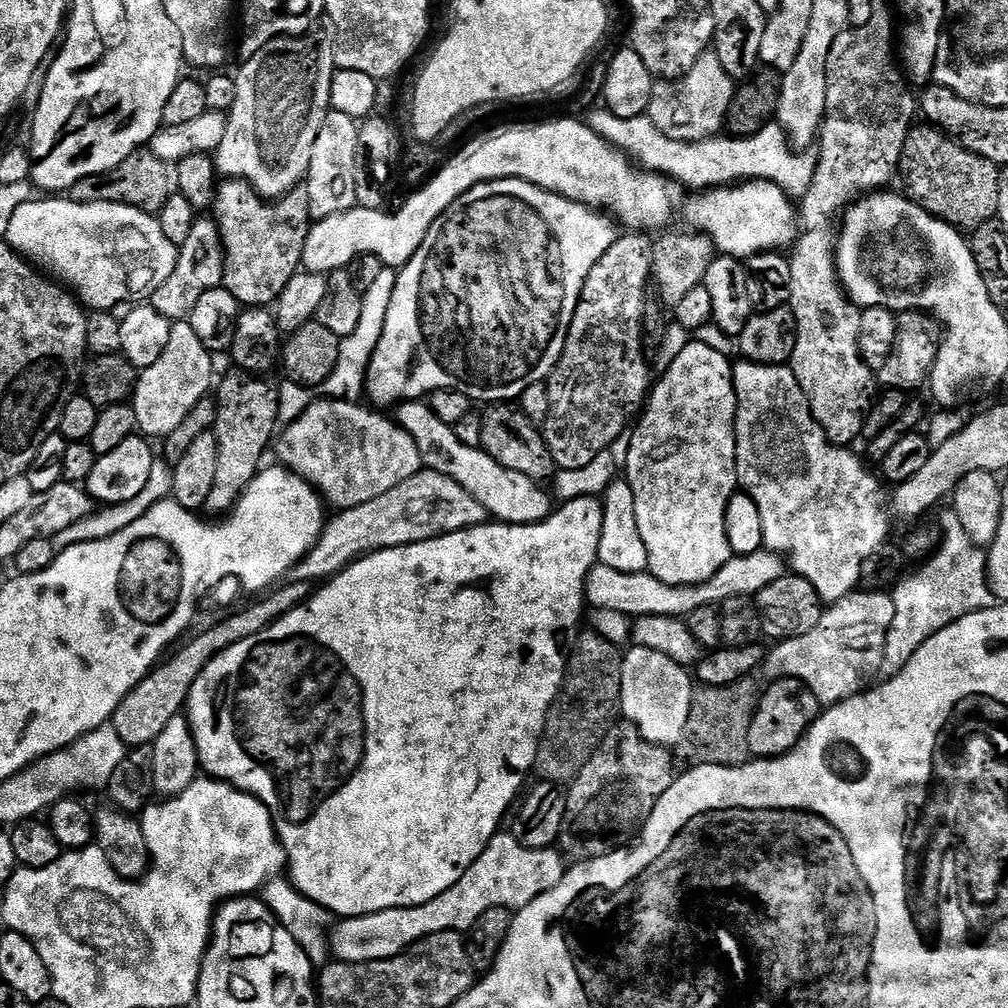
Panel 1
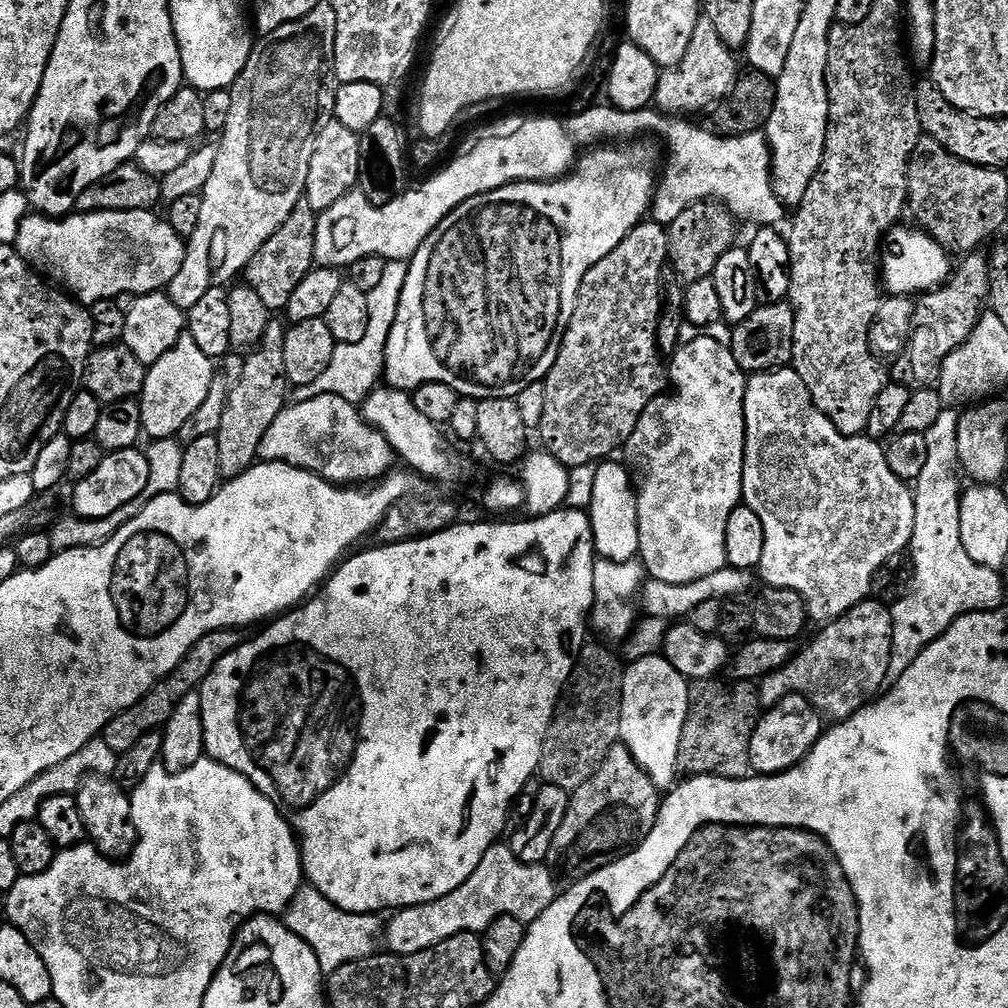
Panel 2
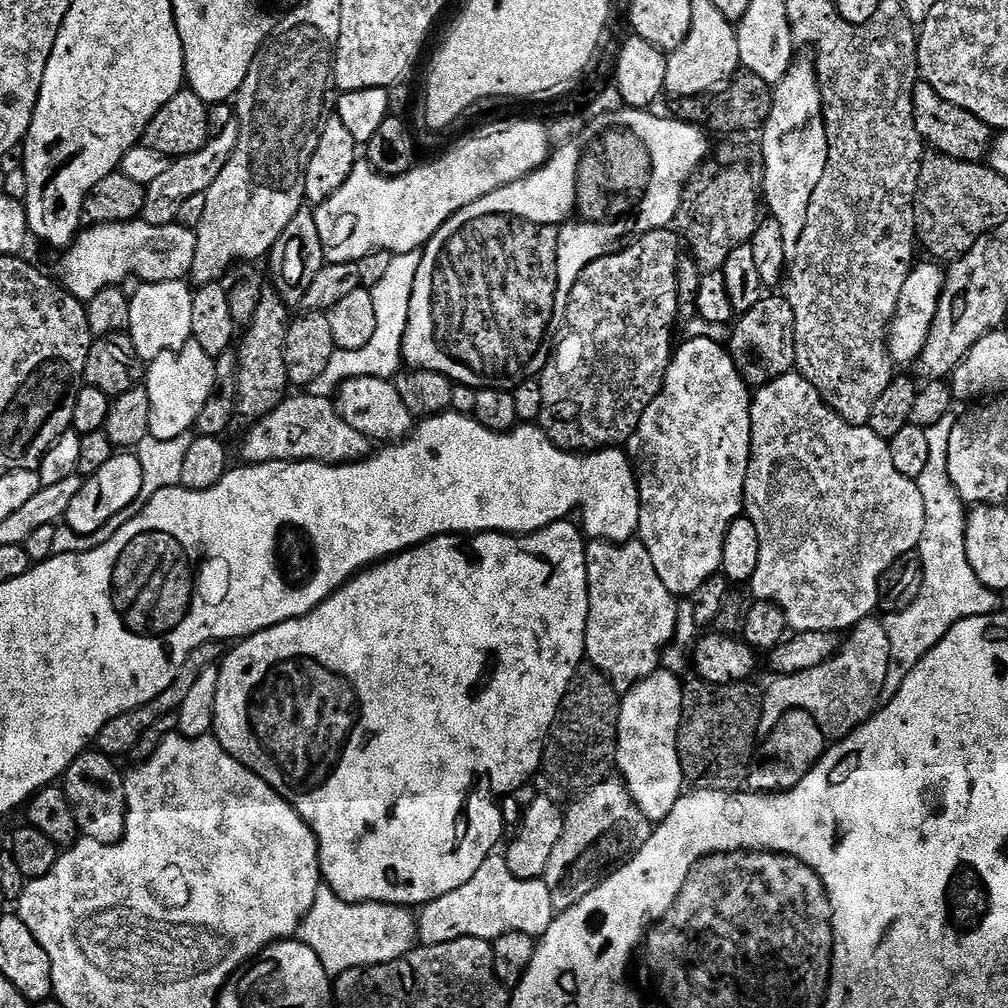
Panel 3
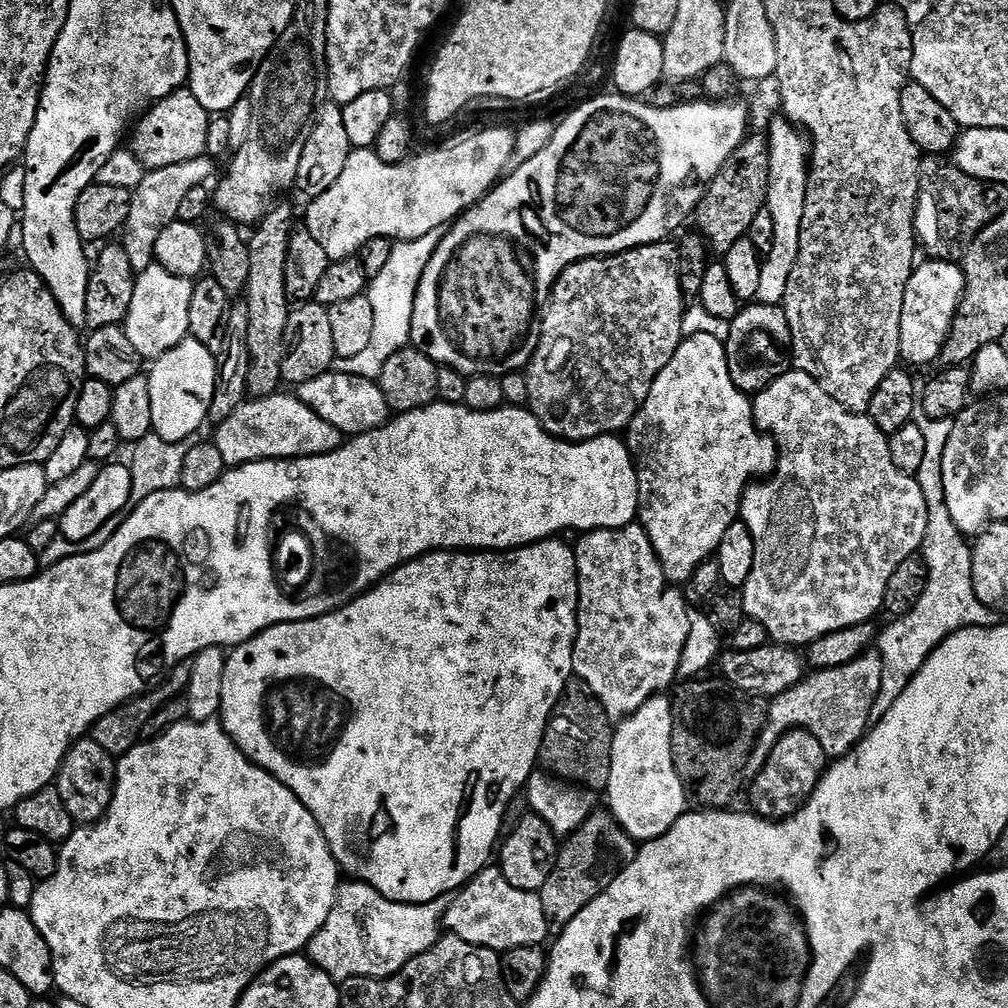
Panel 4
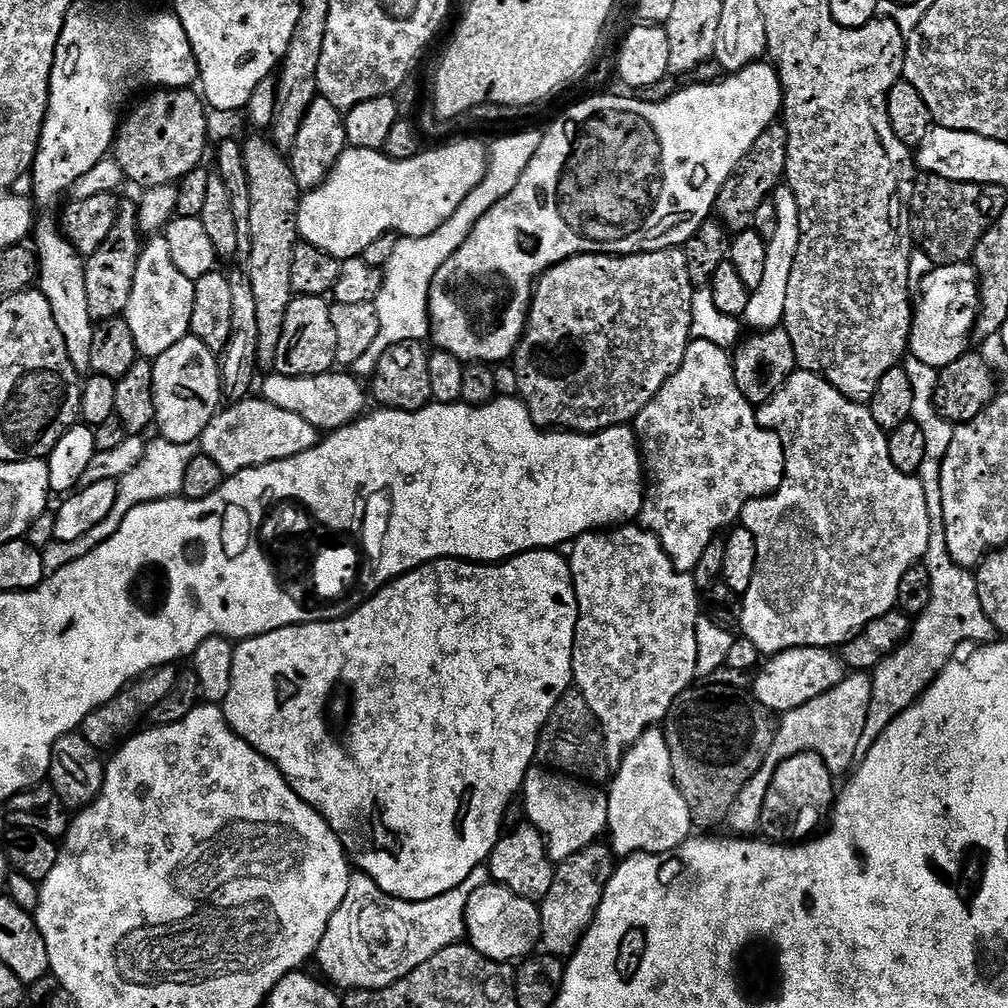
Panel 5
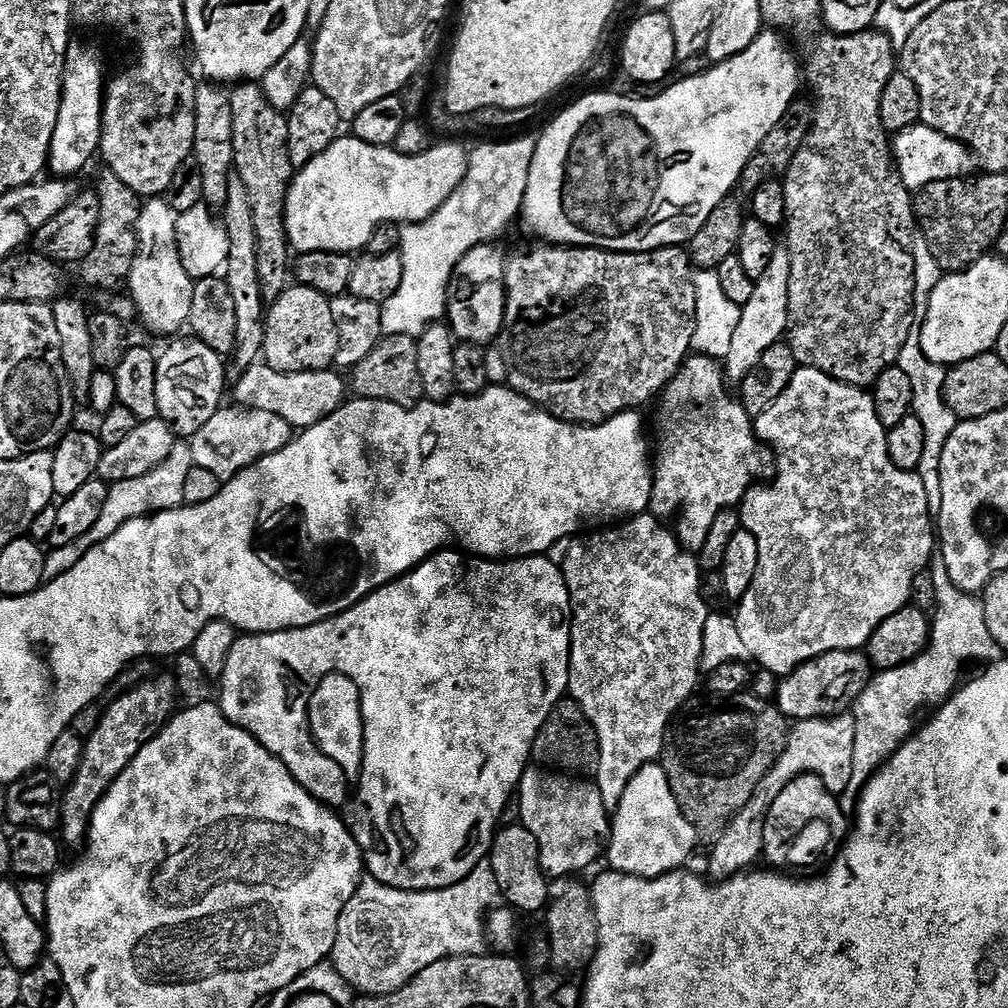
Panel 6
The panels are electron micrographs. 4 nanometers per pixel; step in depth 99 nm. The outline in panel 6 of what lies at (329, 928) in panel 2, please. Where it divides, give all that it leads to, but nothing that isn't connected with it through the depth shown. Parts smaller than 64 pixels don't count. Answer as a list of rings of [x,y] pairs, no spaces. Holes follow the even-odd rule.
[[[482,862],[462,882],[449,888],[429,888],[427,892],[407,892],[391,888],[365,875],[356,887],[354,898],[346,902],[338,922],[338,934],[330,960],[338,975],[357,993],[385,996],[406,986],[426,966],[448,956],[479,956],[486,948],[486,917],[501,899],[500,887],[494,878],[491,863]]]

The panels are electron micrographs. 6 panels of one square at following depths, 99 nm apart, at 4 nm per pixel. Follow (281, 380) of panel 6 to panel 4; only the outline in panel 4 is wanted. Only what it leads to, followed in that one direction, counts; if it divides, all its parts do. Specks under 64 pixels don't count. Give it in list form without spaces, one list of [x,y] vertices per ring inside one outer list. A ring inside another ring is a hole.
[[[329,370],[326,374],[299,385],[298,395],[302,402],[306,402],[306,406],[310,406],[310,410],[322,414],[322,418],[326,418],[330,426],[334,426],[348,438],[380,428],[390,419],[386,394],[382,394],[379,383],[354,374]]]

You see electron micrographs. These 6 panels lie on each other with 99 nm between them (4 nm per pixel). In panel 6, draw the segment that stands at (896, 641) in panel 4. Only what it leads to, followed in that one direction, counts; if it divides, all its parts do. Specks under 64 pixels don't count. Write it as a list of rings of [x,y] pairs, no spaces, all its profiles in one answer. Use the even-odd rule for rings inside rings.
[[[913,330],[906,338],[904,348],[900,352],[898,367],[906,370],[910,377],[910,386],[914,386],[914,402],[912,410],[922,422],[922,430],[926,430],[926,450],[922,450],[922,462],[918,469],[918,475],[922,486],[926,486],[926,498],[928,510],[938,514],[942,510],[942,482],[940,481],[940,467],[942,466],[942,450],[944,444],[954,434],[957,426],[956,416],[946,406],[944,401],[944,377],[946,368],[943,364],[936,364],[926,354],[920,345],[919,331]],[[933,559],[930,571],[936,587],[936,607],[931,617],[932,636],[928,639],[928,649],[914,658],[914,662],[906,662],[906,666],[876,672],[869,679],[864,693],[856,699],[853,789],[863,789],[868,779],[876,775],[905,740],[913,735],[912,716],[918,715],[927,704],[943,704],[956,691],[961,683],[960,671],[964,664],[971,660],[995,662],[1001,659],[1002,650],[986,626],[983,603],[973,593],[958,590],[958,586],[950,582],[944,560]]]

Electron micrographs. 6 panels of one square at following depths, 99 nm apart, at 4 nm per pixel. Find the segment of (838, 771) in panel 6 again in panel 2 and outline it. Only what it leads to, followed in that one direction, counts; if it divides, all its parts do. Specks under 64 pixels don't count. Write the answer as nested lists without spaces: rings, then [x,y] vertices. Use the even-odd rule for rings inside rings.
[[[869,598],[821,628],[824,629],[787,664],[759,681],[760,702],[765,709],[790,695],[805,696],[825,721],[843,722],[881,695],[892,653],[891,607]]]

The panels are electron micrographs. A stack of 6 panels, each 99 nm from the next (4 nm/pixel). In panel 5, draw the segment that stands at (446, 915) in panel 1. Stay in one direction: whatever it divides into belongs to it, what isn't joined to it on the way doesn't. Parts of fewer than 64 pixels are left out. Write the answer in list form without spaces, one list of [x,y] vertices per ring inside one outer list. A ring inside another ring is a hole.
[[[495,882],[483,884],[470,894],[464,926],[467,943],[491,960],[519,962],[533,955],[540,944],[539,907]]]

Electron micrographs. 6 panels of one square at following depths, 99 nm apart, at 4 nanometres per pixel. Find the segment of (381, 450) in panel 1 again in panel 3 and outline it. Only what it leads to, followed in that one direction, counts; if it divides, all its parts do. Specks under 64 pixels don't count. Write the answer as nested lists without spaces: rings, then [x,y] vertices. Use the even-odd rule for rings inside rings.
[[[289,395],[274,410],[255,421],[244,436],[241,461],[269,464],[275,460],[313,460],[319,464],[354,464],[373,451],[373,441],[358,434],[336,413],[335,403],[327,396]]]

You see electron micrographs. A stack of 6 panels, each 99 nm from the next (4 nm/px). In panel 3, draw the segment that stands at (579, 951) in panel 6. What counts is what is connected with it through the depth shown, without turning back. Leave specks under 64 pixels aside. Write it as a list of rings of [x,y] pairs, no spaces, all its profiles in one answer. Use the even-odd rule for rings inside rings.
[[[609,778],[588,792],[579,793],[572,805],[567,805],[562,826],[562,838],[546,862],[543,882],[550,890],[550,902],[557,913],[570,910],[590,890],[594,890],[610,873],[631,860],[652,836],[654,824],[639,809],[623,779]]]

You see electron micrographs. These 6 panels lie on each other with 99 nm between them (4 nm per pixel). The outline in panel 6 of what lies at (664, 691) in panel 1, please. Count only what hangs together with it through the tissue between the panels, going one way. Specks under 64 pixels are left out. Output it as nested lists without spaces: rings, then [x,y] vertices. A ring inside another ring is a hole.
[[[648,764],[630,780],[622,802],[614,810],[608,847],[606,849],[607,867],[614,872],[621,872],[627,876],[641,876],[647,880],[655,880],[658,876],[665,876],[667,872],[674,872],[685,867],[684,864],[692,856],[696,848],[698,833],[696,827],[682,814],[673,791],[670,790],[669,778],[663,765]]]

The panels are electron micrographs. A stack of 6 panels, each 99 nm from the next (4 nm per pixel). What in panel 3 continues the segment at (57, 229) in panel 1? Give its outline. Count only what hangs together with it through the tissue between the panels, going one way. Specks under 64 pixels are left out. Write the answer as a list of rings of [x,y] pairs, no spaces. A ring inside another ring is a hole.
[[[141,218],[127,220],[121,224],[93,224],[85,227],[76,239],[59,253],[60,265],[54,271],[55,279],[65,292],[81,302],[94,298],[94,294],[109,286],[118,286],[124,279],[136,276],[146,284],[174,282],[184,280],[192,271],[196,234],[193,229],[184,228],[181,224],[148,225]]]

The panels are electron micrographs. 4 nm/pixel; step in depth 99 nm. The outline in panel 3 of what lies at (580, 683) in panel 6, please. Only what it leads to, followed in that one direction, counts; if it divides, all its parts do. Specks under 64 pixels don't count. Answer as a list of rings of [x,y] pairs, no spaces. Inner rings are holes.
[[[633,538],[624,544],[593,539],[585,547],[584,553],[588,583],[588,617],[586,618],[584,655],[587,663],[595,671],[602,673],[617,692],[624,694],[661,667],[660,652],[671,641],[675,632],[678,600],[670,594],[670,590],[666,590],[662,578],[658,578],[658,570],[654,570],[654,561],[639,538]]]

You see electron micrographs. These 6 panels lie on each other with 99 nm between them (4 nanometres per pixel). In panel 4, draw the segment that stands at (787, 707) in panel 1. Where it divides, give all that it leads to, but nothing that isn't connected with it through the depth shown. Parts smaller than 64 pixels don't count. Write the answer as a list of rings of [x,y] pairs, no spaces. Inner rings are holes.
[[[804,728],[792,729],[776,743],[774,750],[770,750],[766,762],[759,765],[760,773],[753,782],[751,779],[747,789],[748,800],[752,803],[749,804],[751,811],[765,820],[789,820],[812,797],[829,763],[829,757],[825,756],[822,750],[822,742],[818,742],[814,734]]]

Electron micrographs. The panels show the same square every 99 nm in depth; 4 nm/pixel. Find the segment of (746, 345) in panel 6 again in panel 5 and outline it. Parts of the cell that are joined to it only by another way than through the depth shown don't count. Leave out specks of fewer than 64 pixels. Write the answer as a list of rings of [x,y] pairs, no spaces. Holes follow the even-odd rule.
[[[787,186],[777,187],[771,197],[774,202],[774,210],[778,210],[778,227],[774,229],[774,238],[768,241],[766,250],[766,270],[764,271],[762,282],[758,287],[751,289],[748,297],[748,305],[744,311],[742,320],[745,325],[749,324],[749,329],[763,330],[766,328],[781,327],[786,310],[786,290],[790,290],[790,270],[794,270],[794,258],[798,258],[798,242],[800,241],[800,211],[798,202],[794,194]]]

